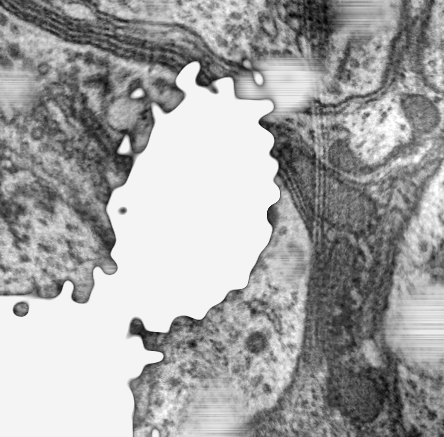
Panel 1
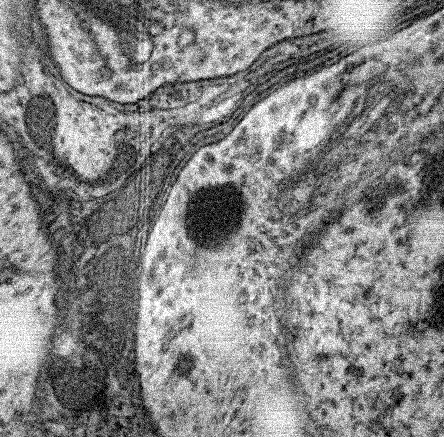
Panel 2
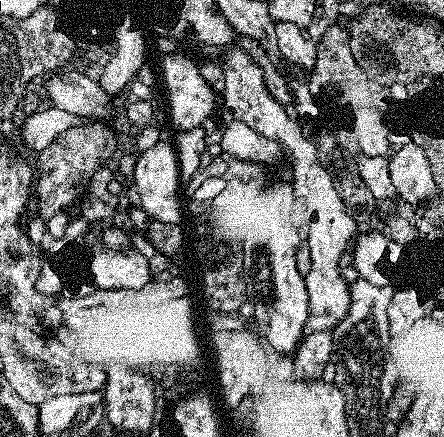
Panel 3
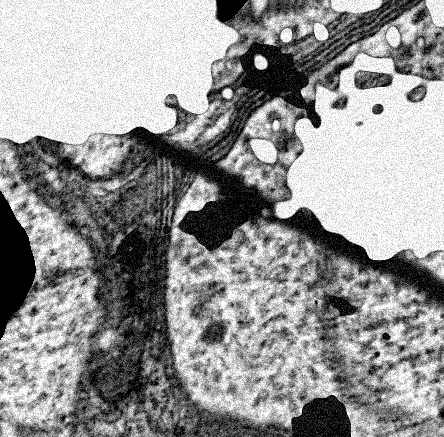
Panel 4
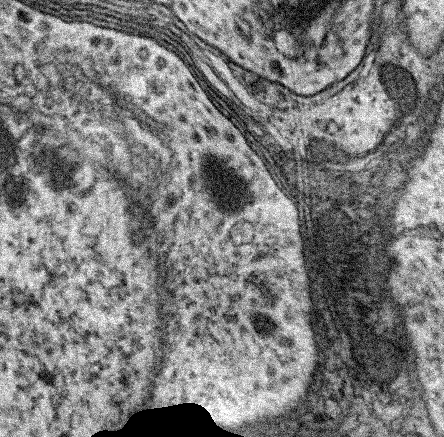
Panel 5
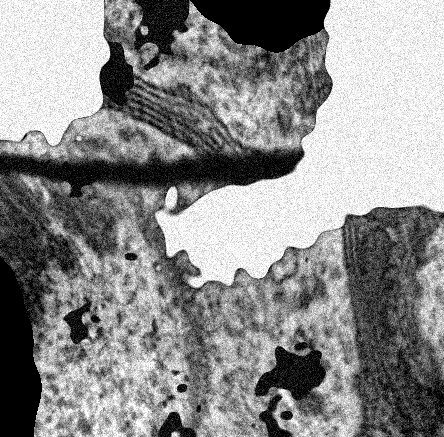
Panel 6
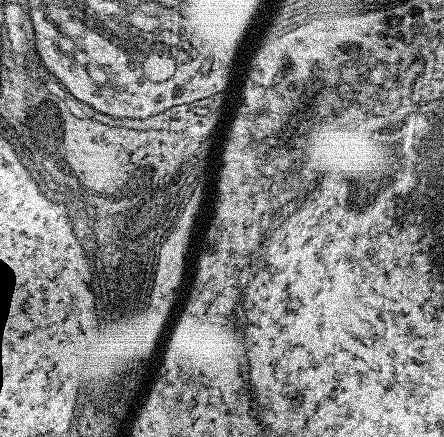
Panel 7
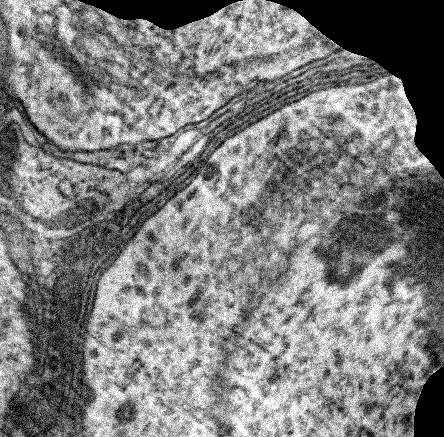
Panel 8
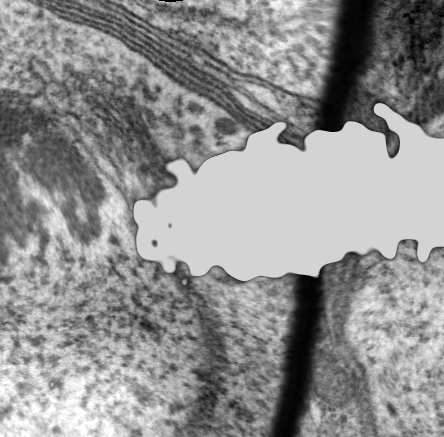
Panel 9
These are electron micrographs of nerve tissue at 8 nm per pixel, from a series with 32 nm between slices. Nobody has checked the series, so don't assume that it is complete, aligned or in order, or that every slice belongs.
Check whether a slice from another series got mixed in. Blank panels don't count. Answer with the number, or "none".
3

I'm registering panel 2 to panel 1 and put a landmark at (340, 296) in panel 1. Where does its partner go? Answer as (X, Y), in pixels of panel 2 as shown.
(103, 302)

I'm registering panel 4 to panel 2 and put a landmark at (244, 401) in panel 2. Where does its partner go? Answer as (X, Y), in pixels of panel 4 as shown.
(281, 368)

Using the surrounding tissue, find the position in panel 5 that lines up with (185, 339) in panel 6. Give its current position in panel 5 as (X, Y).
(157, 293)

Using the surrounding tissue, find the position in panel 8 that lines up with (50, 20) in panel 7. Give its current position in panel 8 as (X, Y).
(27, 45)

